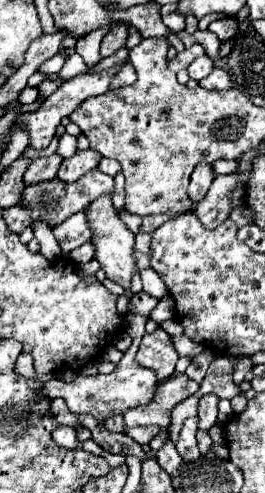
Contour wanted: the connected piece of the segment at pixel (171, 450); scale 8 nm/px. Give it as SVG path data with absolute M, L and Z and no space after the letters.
M166 440L166 444L158 450L156 460L158 460L158 464L160 464L170 476L174 476L174 472L178 472L178 468L182 466L182 458L178 456L176 446L174 446L170 440Z

